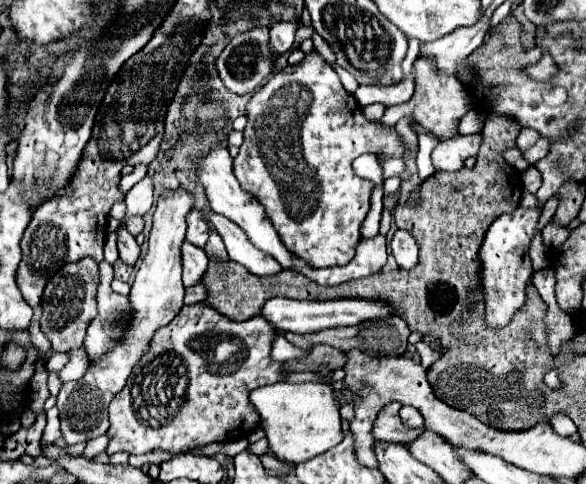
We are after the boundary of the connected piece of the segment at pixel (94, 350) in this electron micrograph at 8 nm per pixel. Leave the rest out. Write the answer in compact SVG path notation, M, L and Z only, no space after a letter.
M100 261L100 287L98 287L98 315L90 321L84 349L88 359L98 361L102 351L108 351L114 345L114 339L126 327L126 319L130 319L128 297L122 297L110 289L110 281L114 279L114 269L108 261Z

